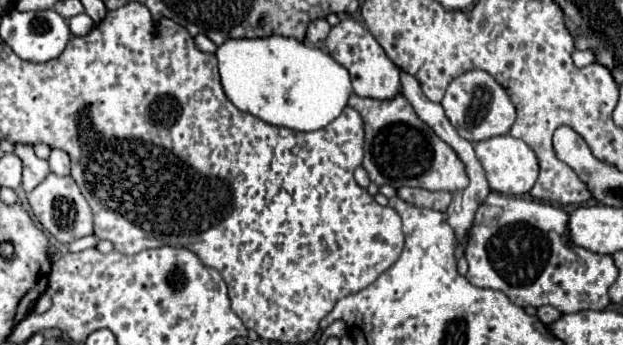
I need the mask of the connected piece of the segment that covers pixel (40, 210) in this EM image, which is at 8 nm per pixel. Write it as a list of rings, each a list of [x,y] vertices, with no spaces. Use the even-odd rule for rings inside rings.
[[[49,173],[29,195],[27,201],[37,217],[37,221],[61,243],[69,245],[75,239],[93,235],[93,215],[91,207],[81,195],[77,183],[71,177],[59,177],[55,173]]]

